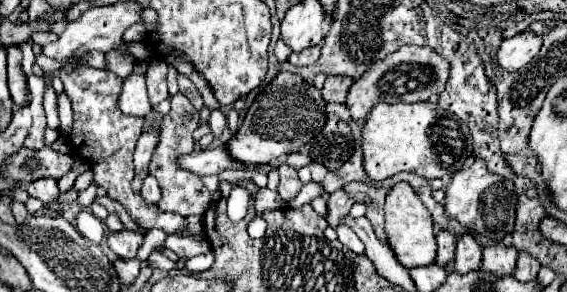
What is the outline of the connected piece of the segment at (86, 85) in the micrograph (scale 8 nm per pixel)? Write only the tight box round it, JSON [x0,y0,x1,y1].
[61,66,187,234]

